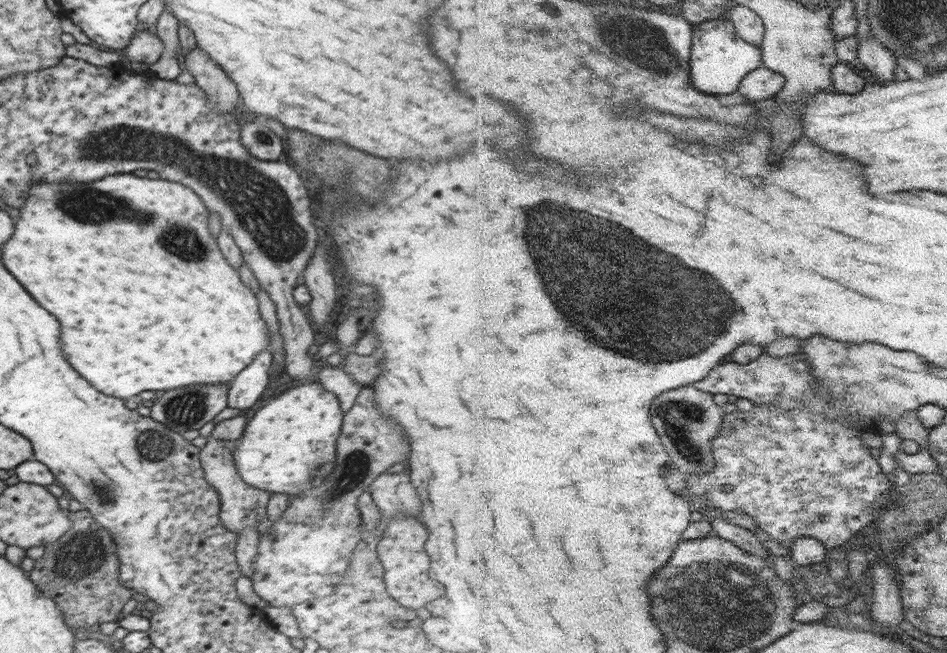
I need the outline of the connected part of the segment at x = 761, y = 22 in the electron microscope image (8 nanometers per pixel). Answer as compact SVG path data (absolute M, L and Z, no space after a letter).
M736 5L731 8L729 17L735 22L737 31L752 44L763 46L767 35L767 26L764 18L753 8L746 5Z

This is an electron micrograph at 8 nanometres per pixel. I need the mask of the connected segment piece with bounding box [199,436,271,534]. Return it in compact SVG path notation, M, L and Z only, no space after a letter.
M212 436L208 437L208 442L199 452L201 467L203 468L205 479L211 484L219 494L221 503L221 513L219 514L222 524L232 532L240 534L246 527L257 526L259 522L267 518L267 502L271 493L254 488L246 484L245 480L238 474L233 453L236 449L236 441L217 440Z

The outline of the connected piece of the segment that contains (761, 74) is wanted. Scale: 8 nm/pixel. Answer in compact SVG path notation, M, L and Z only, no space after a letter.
M763 65L743 80L739 90L749 100L768 100L784 90L787 78Z

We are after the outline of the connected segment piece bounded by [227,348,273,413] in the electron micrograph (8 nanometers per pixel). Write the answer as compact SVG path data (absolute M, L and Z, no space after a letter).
M266 348L233 378L227 400L230 408L239 408L244 413L260 398L271 382L272 363L273 353Z

